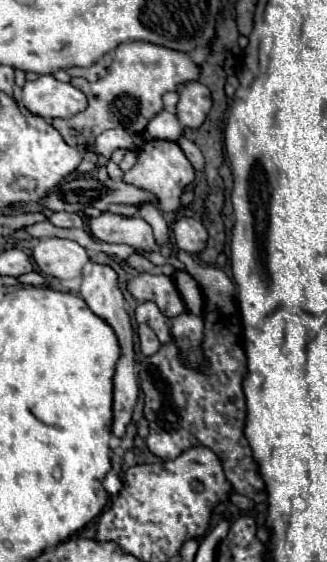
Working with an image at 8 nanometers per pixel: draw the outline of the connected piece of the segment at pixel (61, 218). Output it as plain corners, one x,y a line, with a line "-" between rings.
60,211
60,213
54,213
50,217
50,223
54,223
56,227
84,227
84,221
78,213
66,213
66,211

